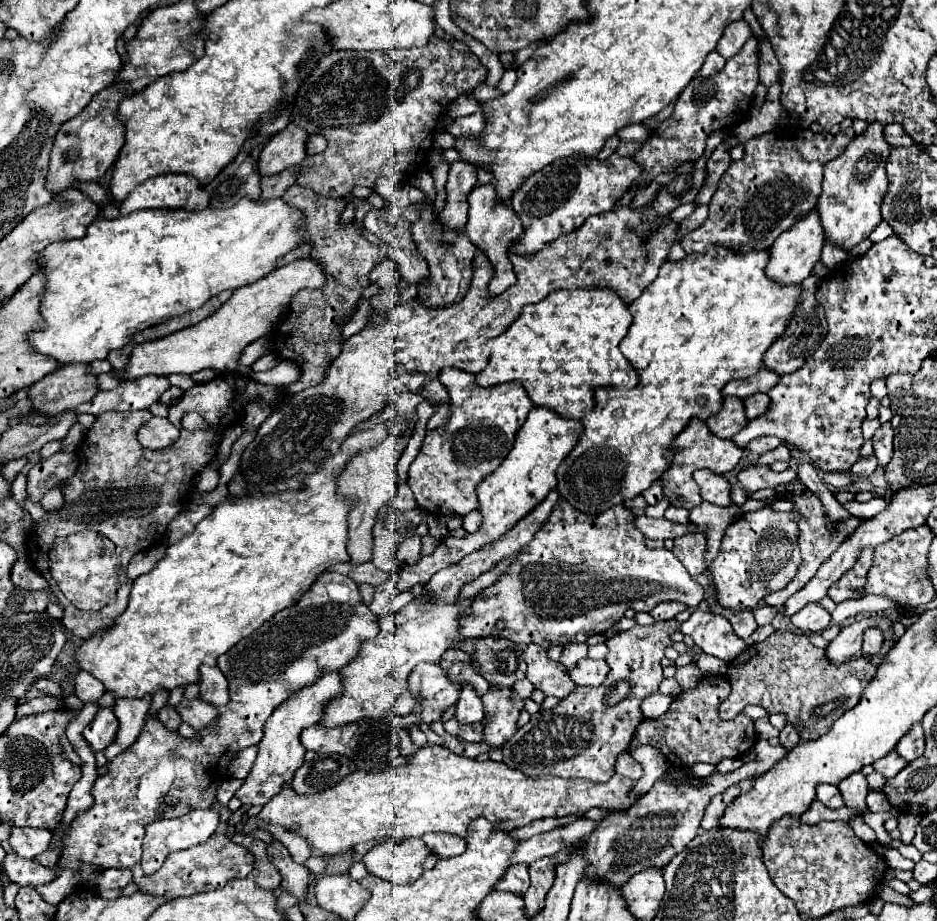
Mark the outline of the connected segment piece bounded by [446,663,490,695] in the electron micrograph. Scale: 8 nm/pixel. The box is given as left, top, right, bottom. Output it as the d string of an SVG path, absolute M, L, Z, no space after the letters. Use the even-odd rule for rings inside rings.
M456 663L456 665L450 667L446 673L448 673L448 677L450 677L452 683L458 683L460 687L472 685L474 691L478 691L478 695L484 695L484 693L490 689L490 683L486 683L486 679L476 673L474 663L468 663L468 665Z

